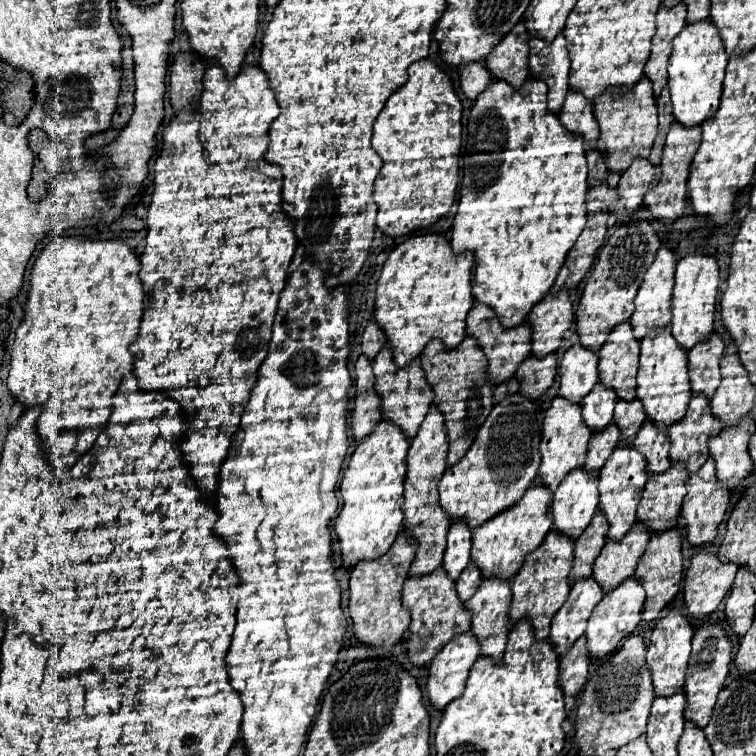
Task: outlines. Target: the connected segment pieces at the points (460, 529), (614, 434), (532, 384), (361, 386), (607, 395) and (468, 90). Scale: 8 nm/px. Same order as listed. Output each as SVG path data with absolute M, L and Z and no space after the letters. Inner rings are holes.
M453 522L447 536L447 550L443 558L443 568L453 580L457 580L463 568L467 566L469 550L471 550L471 530L465 526L465 522Z
M613 422L605 430L601 430L601 434L593 434L589 440L585 468L591 472L599 472L601 466L605 464L605 460L609 458L609 454L613 452L613 448L619 444L619 438L621 438L621 430L617 430L617 426L613 426Z
M531 354L517 368L519 388L523 394L527 394L527 398L535 400L553 384L555 374L557 374L557 354L551 354L549 358L533 358Z
M365 354L359 356L359 360L355 362L355 386L357 392L365 392L373 388L373 368L371 368L371 360Z
M597 382L597 386L585 396L585 400L581 402L583 420L593 432L605 428L613 420L615 400L615 390L609 390L607 386L603 386L603 382Z
M469 62L469 66L461 68L461 90L469 100L475 100L479 92L487 88L491 74L485 62Z

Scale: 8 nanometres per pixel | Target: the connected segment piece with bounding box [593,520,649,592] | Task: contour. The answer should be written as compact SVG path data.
M635 522L621 540L607 538L599 558L593 564L593 576L603 592L613 590L625 578L635 574L637 562L649 544L649 530L643 522Z

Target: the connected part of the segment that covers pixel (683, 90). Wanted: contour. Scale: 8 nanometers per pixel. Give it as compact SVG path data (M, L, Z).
M709 18L685 24L681 34L677 34L673 40L673 54L669 58L669 92L673 102L673 116L677 122L695 126L715 114L719 108L727 58L729 56L723 48L719 30Z

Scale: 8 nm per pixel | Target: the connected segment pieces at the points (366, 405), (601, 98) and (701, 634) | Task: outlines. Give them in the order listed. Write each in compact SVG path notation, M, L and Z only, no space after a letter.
M369 390L369 394L357 394L351 412L351 432L355 440L359 442L361 438L365 438L379 420L381 420L381 400L377 398L377 392Z
M645 76L629 92L615 96L617 90L619 88L607 88L603 94L599 94L593 100L593 112L601 126L597 148L603 152L607 168L623 172L631 166L633 158L649 156L649 150L657 136L657 100L653 94L653 84Z
M705 622L693 636L693 652L689 658L687 668L687 680L685 680L685 694L687 694L687 706L685 706L685 720L695 722L697 726L705 726L711 718L711 710L717 700L717 692L723 688L729 662L731 662L733 644L727 636L727 630L719 622Z

